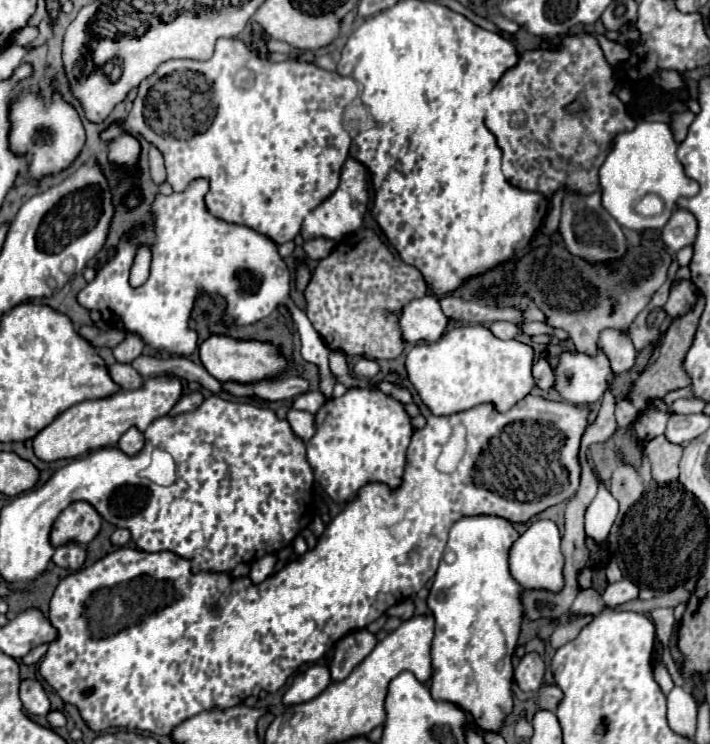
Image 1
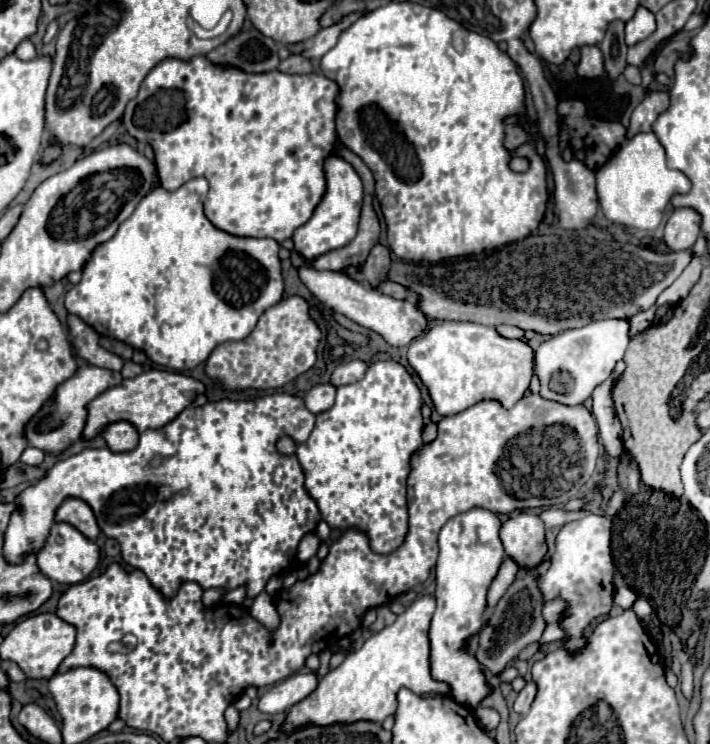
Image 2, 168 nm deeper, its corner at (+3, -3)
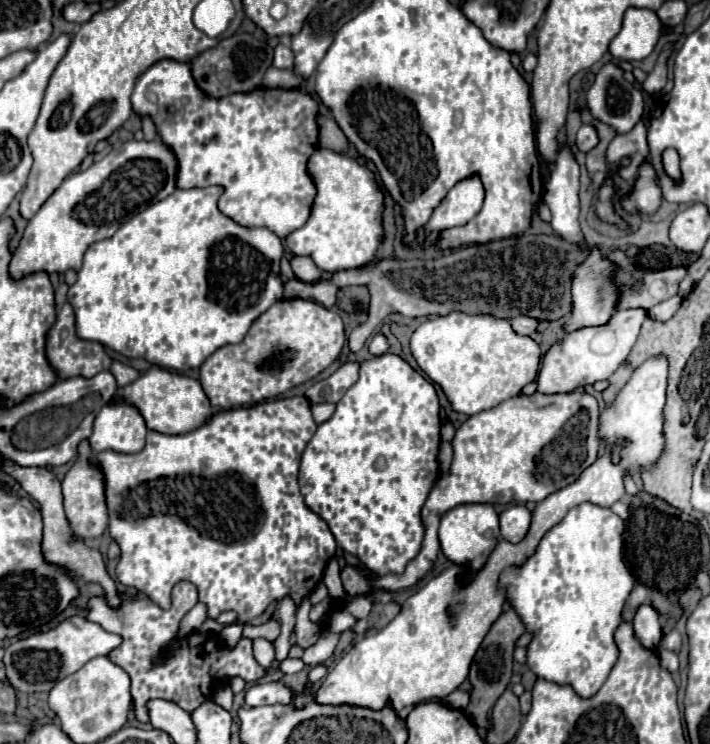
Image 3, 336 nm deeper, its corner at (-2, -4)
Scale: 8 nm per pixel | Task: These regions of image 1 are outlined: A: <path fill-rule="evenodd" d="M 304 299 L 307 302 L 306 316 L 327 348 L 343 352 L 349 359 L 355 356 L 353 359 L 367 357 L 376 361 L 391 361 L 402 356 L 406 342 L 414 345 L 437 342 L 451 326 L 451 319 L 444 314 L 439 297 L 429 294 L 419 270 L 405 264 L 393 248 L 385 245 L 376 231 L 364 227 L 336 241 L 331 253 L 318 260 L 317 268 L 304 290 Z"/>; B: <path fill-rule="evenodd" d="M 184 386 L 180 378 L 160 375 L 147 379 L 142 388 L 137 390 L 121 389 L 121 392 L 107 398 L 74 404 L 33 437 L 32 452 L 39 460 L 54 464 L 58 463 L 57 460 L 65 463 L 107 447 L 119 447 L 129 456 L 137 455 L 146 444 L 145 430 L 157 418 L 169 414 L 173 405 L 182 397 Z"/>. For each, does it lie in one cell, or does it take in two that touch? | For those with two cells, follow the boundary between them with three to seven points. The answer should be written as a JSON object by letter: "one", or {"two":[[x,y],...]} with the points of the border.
{"A":{"two":[[428,294],[413,299],[400,314],[398,325],[405,342]]},"B":{"two":[[143,433],[136,426],[131,426],[117,440],[116,446]]}}

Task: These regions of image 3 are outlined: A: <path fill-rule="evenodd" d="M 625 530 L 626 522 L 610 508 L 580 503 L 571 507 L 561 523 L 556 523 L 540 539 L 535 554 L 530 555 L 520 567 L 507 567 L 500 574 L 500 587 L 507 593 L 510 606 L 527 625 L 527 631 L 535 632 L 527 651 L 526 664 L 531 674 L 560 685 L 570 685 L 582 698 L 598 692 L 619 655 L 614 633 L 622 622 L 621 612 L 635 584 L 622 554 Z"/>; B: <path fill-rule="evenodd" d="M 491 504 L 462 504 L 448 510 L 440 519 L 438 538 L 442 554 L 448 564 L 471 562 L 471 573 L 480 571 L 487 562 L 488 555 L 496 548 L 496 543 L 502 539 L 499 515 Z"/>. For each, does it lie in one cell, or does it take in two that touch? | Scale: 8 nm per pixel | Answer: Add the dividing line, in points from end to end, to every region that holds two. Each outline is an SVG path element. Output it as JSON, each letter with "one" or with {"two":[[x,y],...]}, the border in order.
{"A":"one","B":"one"}

